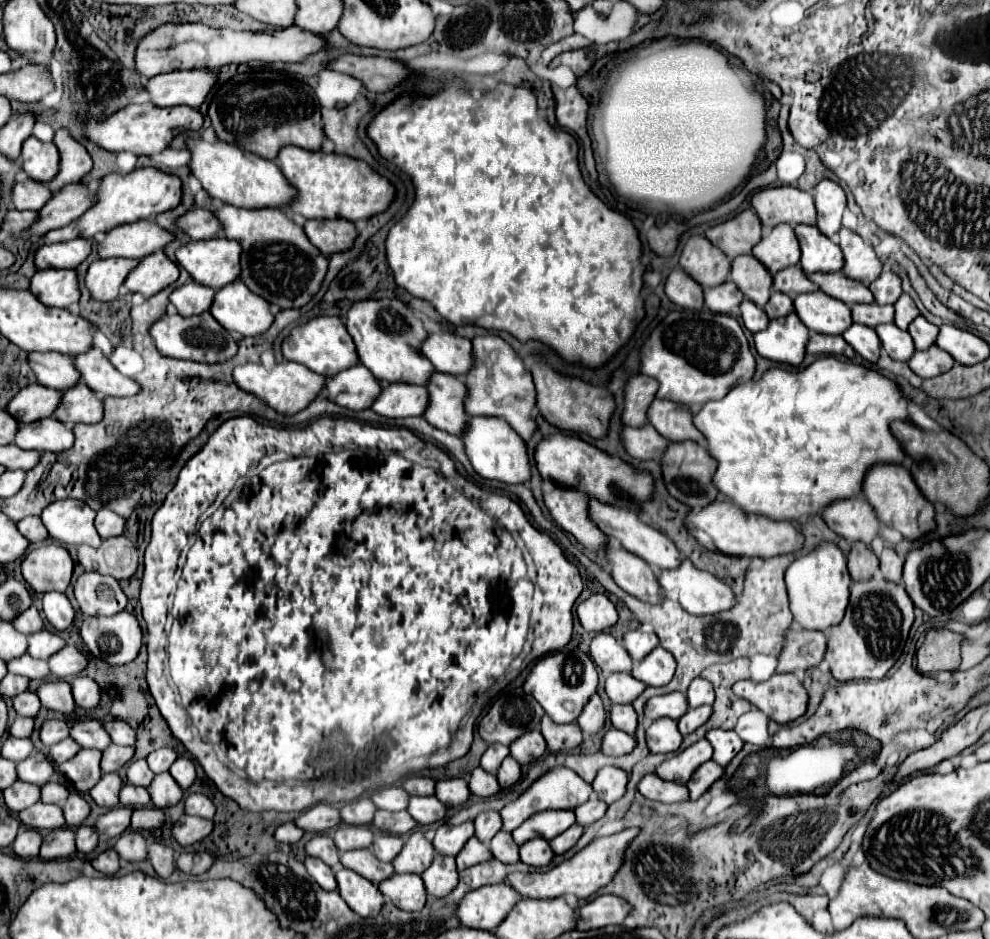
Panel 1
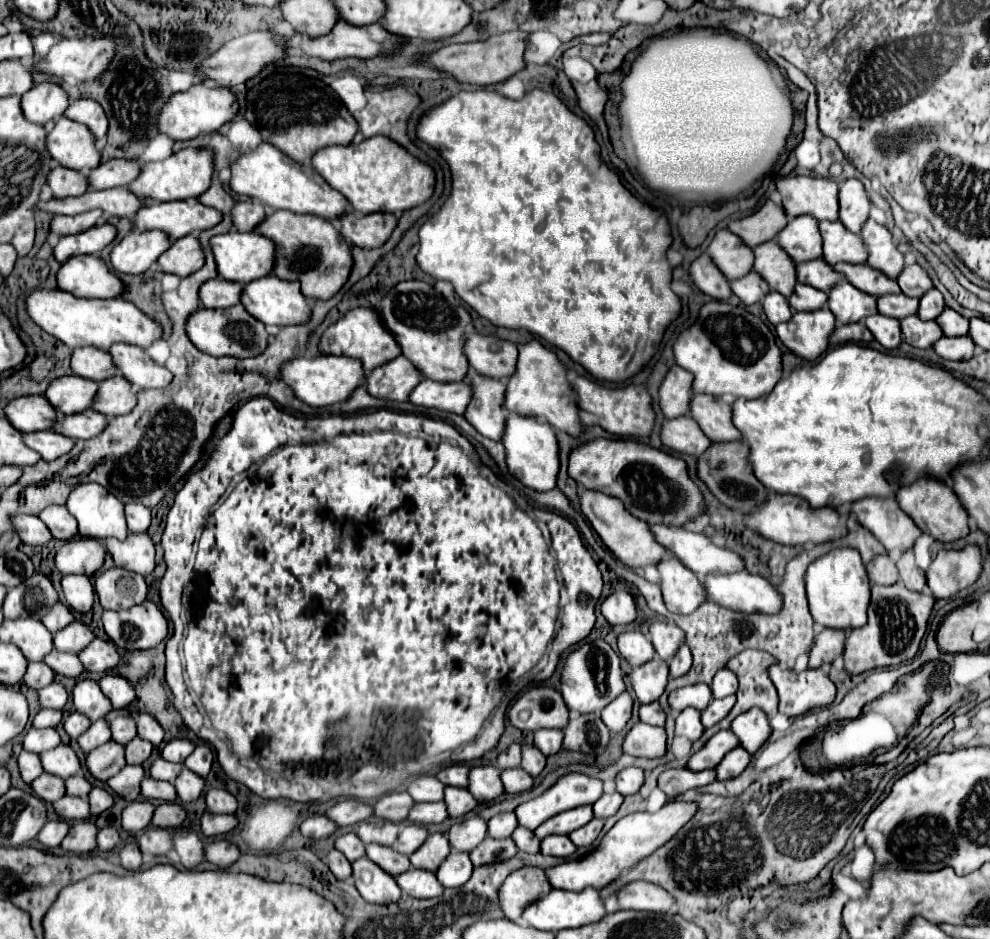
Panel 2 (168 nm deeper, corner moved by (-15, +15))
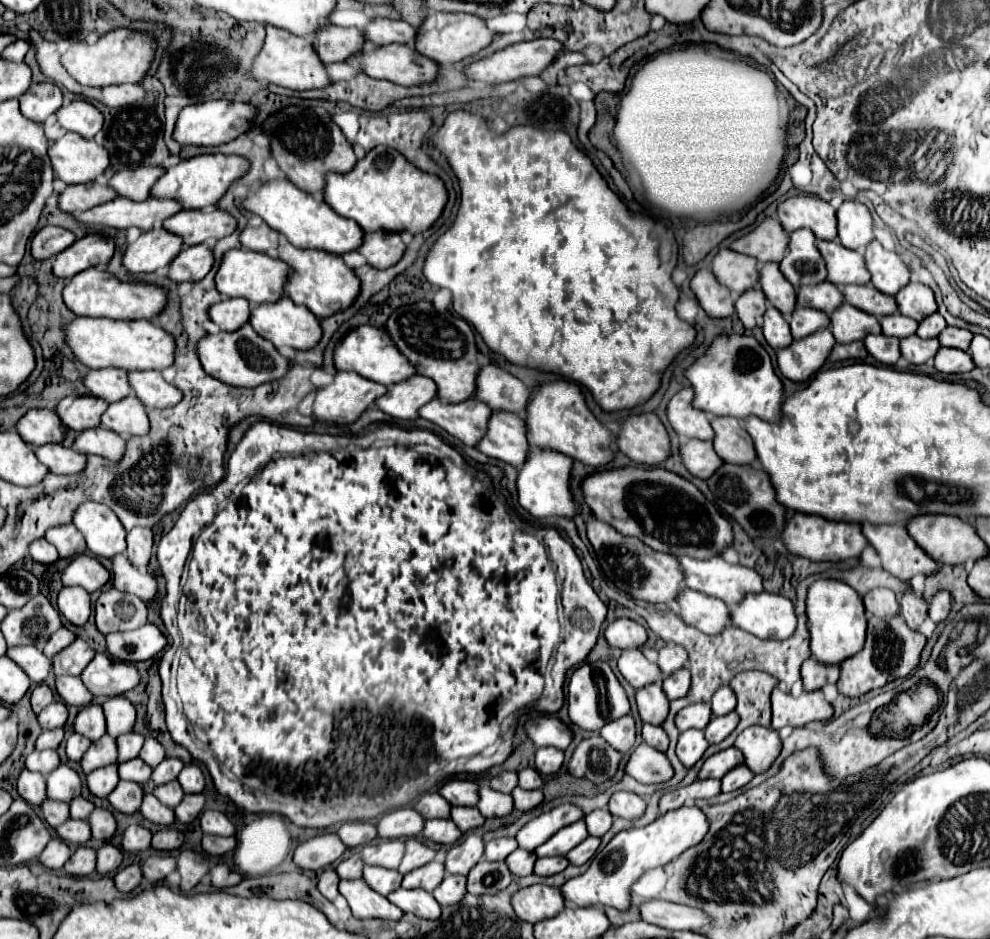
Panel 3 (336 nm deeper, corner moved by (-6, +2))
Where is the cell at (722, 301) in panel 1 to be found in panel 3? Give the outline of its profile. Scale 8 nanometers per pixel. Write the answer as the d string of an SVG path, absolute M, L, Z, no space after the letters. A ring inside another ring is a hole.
M747 289L735 301L735 313L747 329L753 329L757 325L757 317L761 317L765 309L767 309L767 299L761 289Z

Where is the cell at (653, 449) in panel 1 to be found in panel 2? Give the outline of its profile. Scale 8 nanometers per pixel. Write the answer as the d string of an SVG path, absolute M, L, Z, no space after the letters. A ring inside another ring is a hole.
M690 416L666 420L662 426L662 444L690 456L700 456L712 446L712 440L702 432Z

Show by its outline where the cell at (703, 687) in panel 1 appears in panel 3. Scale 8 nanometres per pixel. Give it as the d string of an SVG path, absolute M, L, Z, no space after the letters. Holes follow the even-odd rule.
M721 685L711 699L713 715L727 715L735 709L735 705L737 705L737 699L735 699L735 693L729 685Z

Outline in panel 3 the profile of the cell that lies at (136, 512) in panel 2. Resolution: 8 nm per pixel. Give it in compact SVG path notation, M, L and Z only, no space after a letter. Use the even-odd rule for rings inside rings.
M135 527L127 533L127 555L135 567L149 563L153 549L153 533L149 527Z

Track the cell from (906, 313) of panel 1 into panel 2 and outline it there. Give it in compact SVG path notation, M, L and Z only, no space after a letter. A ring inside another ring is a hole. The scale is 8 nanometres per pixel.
M934 288L932 292L926 292L926 294L920 298L918 318L920 318L920 320L936 320L936 318L942 314L944 308L946 308L944 298L942 298L942 294Z

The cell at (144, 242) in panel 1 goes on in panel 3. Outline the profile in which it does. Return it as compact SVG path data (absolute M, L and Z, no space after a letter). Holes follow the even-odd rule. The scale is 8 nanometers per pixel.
M219 209L179 211L163 221L163 229L183 239L183 245L199 245L209 239L221 239L235 231L235 219Z

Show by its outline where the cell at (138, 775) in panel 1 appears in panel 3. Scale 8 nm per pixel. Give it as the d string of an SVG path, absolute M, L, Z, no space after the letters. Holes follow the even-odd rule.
M169 781L167 785L157 785L155 789L153 789L153 795L163 803L163 805L167 805L167 807L175 807L181 799L183 799L183 789L181 789L181 785L177 783L177 781Z

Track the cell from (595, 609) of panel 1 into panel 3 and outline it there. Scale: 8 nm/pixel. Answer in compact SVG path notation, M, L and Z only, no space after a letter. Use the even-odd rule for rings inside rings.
M619 617L611 621L603 635L611 647L619 647L619 649L639 647L647 639L647 631L627 617Z

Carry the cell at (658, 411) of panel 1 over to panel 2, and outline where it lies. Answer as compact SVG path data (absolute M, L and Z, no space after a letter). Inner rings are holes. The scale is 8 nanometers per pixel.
M694 394L692 396L692 412L690 416L700 424L708 438L714 442L734 442L744 440L740 430L732 422L732 406L722 402L720 398L708 394Z

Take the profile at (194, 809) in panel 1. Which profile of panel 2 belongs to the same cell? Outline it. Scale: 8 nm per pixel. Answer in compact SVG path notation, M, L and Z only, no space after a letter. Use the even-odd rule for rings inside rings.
M208 790L206 792L208 812L212 814L234 814L236 812L236 798L226 790Z

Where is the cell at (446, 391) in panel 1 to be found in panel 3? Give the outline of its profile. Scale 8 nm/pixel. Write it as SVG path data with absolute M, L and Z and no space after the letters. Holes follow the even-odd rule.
M493 411L487 421L487 433L477 443L477 451L487 457L511 463L513 467L521 467L527 459L527 437L525 423L519 415L509 411Z

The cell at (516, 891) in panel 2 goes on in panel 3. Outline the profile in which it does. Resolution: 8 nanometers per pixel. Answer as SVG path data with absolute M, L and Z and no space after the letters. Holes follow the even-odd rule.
M543 883L523 887L511 897L511 907L521 921L535 923L553 917L559 909L565 907L565 901L557 887L547 887Z

